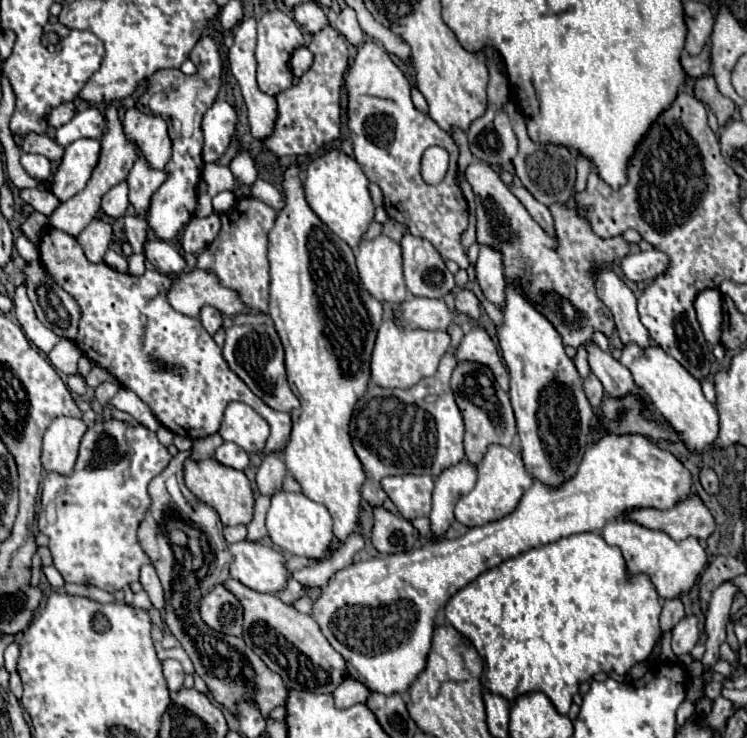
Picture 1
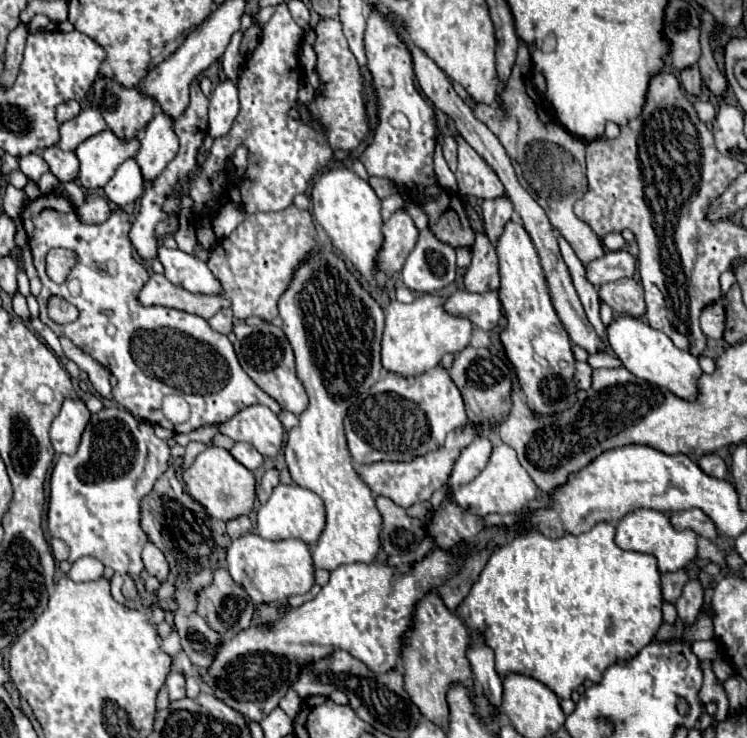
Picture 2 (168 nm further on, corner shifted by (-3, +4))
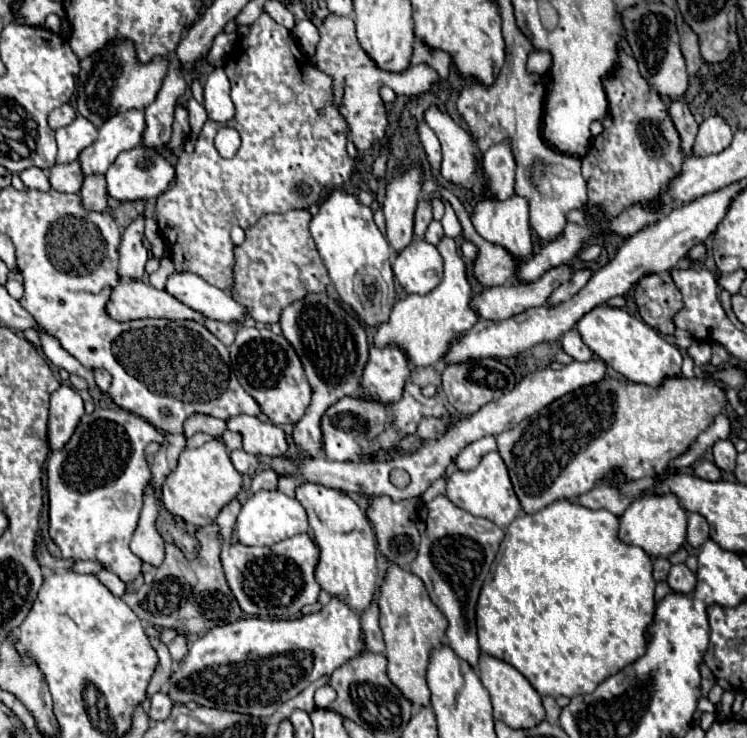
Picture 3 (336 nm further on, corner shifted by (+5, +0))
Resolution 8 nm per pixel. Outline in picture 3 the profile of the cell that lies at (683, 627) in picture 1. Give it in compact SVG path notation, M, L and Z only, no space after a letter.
M673 564L667 576L667 584L673 592L691 592L697 584L695 574L687 568L687 564Z

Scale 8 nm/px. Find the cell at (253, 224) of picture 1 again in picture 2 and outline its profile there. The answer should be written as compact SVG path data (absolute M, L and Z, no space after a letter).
M289 206L277 212L247 214L245 220L211 250L207 260L209 270L221 282L225 296L231 300L235 318L265 318L277 316L277 300L289 286L293 270L317 246L315 226L307 210Z

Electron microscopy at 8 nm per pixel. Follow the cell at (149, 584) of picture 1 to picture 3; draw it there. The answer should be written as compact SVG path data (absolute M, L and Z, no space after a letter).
M149 482L143 490L143 510L141 510L139 526L131 540L131 548L143 562L149 562L153 566L161 564L161 560L165 558L165 550L163 550L165 542L155 526L159 512L161 512L159 500L155 498L153 482Z

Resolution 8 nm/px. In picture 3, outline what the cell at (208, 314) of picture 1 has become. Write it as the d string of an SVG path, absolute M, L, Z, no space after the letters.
M205 320L205 326L209 332L213 332L225 346L231 346L235 340L235 330L225 324L225 322L217 322L217 320Z

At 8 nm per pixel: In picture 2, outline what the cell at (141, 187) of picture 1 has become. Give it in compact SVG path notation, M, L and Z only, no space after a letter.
M157 112L155 118L147 124L147 128L139 134L141 148L135 154L135 160L141 168L141 174L147 182L155 180L167 164L177 156L179 140L173 132L173 122Z

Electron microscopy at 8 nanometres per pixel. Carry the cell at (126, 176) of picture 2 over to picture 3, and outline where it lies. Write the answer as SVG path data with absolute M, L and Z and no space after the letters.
M139 144L127 152L121 152L117 160L111 164L111 168L105 174L107 178L107 190L109 196L115 200L139 200L139 198L155 198L165 188L169 188L169 182L175 178L175 166L165 156L165 152L147 148L145 144Z

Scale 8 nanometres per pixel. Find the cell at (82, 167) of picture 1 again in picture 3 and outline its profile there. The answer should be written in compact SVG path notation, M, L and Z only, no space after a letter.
M127 110L109 118L99 128L99 138L81 152L83 174L105 174L113 164L119 152L131 150L141 144L145 132L145 114L143 110Z

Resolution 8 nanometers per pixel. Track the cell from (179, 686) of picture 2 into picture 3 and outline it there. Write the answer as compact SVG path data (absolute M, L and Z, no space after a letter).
M157 692L155 696L151 696L151 708L149 708L149 720L153 722L161 722L169 716L173 704L169 700L169 696L165 696L165 692Z

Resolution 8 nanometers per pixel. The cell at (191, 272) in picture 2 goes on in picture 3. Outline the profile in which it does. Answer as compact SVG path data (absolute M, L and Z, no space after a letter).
M175 272L167 280L167 292L209 320L227 324L245 322L247 310L231 296L229 290L213 288L211 284L205 284L205 280L189 272Z

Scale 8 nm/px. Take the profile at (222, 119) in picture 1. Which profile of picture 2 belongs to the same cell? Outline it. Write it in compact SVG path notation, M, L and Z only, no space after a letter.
M227 80L221 82L209 100L209 130L207 134L211 138L221 138L225 136L231 126L233 120L237 118L239 112L239 98L237 98L237 86Z

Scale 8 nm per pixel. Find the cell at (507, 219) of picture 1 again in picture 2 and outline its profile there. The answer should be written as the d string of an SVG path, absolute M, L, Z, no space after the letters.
M457 138L459 144L459 168L457 168L457 188L463 196L475 196L475 198L483 198L483 200L495 200L495 198L503 198L505 196L505 188L501 184L501 180L497 178L495 170L463 140Z

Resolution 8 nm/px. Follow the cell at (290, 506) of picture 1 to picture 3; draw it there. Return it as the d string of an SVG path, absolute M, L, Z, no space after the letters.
M261 490L255 492L241 508L237 522L235 522L235 538L245 544L245 546L271 546L277 544L289 536L301 534L301 532L309 532L309 522L307 522L307 514L305 508L299 504L297 498L289 498L287 494L279 492L279 490Z

